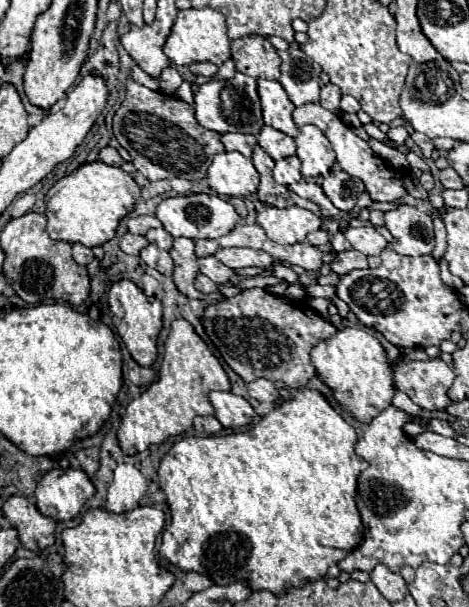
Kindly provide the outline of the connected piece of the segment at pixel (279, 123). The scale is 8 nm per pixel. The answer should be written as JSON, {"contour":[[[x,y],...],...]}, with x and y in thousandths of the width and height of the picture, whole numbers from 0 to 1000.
{"contour":[[[548,132],[548,148],[557,158],[557,178],[561,178],[561,198],[569,208],[582,208],[616,224],[629,227],[638,211],[629,208],[620,185],[625,185],[625,168],[612,161],[612,152],[591,132]]]}

